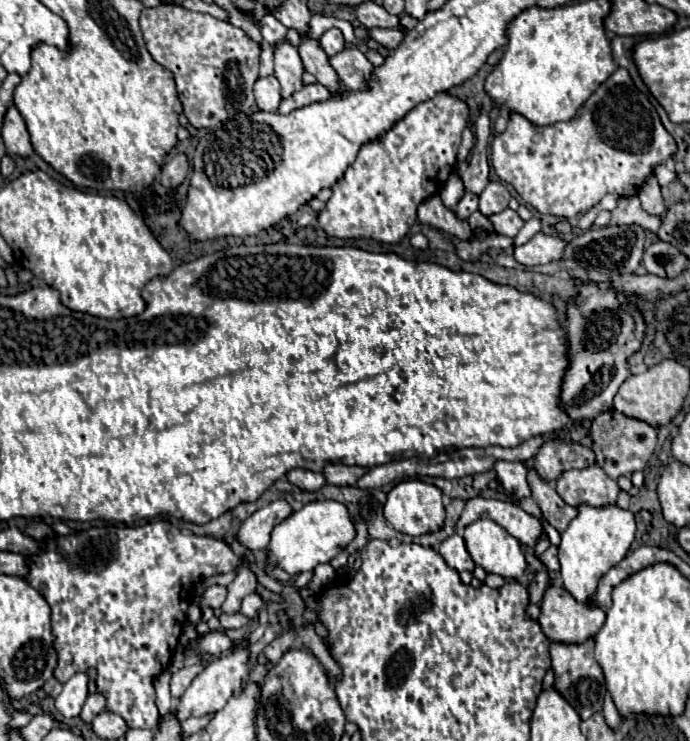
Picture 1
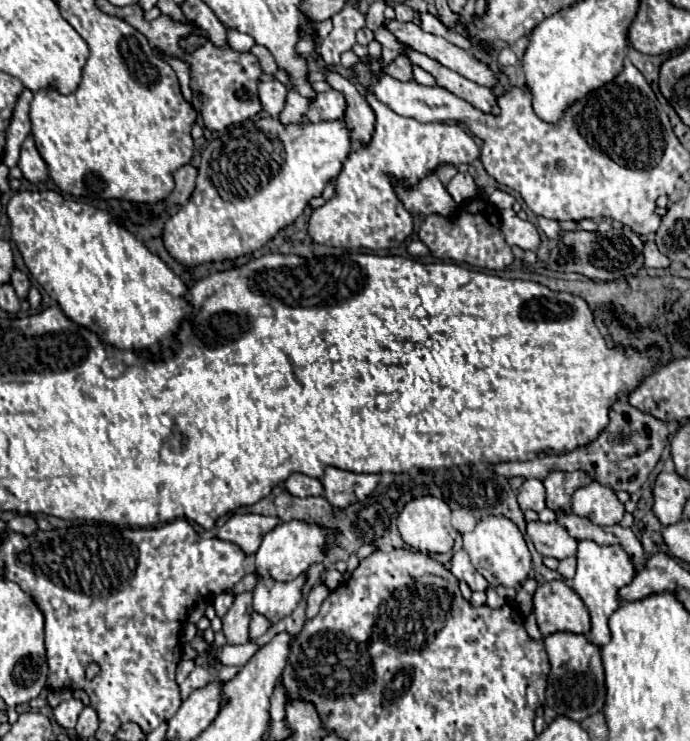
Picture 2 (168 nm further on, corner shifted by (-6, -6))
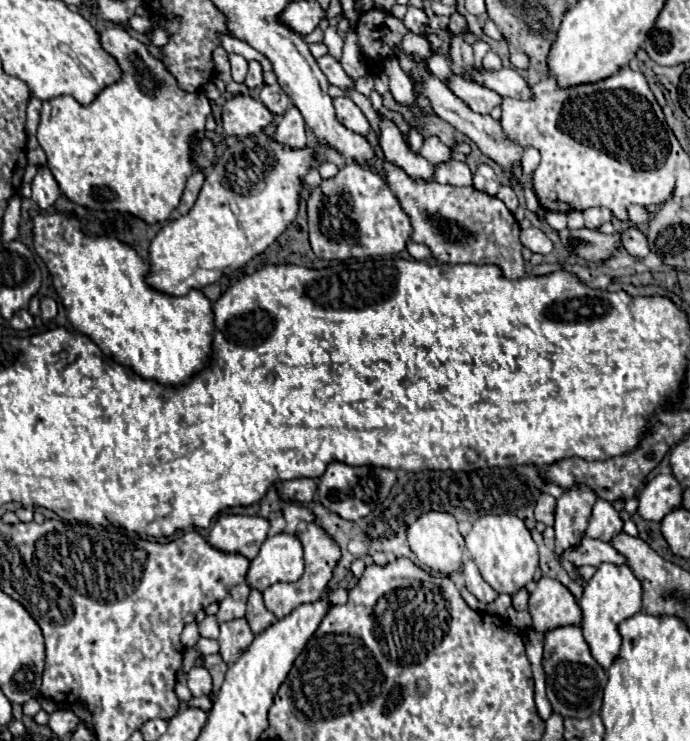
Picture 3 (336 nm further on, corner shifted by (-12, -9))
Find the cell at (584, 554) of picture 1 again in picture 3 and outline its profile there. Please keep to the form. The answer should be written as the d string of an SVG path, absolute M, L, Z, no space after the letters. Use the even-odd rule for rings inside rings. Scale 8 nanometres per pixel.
M604 562L596 566L594 576L584 586L580 608L584 614L582 632L584 632L584 640L590 646L592 656L602 668L610 668L612 660L618 656L620 650L620 634L616 630L618 624L642 610L642 586L638 578L632 574L632 570L626 564L616 566Z

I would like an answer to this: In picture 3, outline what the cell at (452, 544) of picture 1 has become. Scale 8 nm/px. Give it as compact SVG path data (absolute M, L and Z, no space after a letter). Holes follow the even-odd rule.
M464 560L462 564L462 574L466 580L466 588L484 604L494 602L498 598L498 592L480 576L480 570L476 568L476 564L472 560Z

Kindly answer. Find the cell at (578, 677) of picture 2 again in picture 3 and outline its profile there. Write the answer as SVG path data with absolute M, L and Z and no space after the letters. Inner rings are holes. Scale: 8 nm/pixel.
M562 626L548 630L544 642L546 694L552 710L562 718L588 718L602 708L602 692L608 682L606 670L592 658L580 626Z

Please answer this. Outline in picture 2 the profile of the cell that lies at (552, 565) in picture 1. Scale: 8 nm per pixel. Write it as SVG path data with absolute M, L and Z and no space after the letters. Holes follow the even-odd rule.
M566 557L566 559L560 561L558 573L560 573L566 581L570 581L570 579L574 577L574 571L576 571L576 557Z

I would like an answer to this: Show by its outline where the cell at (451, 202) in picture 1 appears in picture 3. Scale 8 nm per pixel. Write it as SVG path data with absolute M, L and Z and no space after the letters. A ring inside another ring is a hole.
M450 160L446 164L436 164L436 182L450 186L470 186L472 172L464 162Z

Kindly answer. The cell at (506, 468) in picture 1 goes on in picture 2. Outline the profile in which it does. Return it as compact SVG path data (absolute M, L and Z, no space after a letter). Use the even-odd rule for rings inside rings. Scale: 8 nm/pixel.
M526 479L524 485L518 491L518 503L520 509L534 509L536 513L540 513L546 505L544 505L544 485L538 479Z

